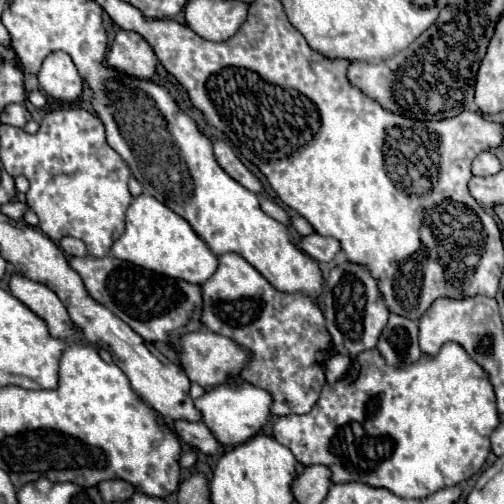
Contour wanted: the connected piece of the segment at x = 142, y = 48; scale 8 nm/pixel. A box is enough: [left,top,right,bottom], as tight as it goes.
[106,30,156,80]

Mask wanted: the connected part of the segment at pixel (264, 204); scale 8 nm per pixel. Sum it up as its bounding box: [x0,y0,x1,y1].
[260,198,290,224]

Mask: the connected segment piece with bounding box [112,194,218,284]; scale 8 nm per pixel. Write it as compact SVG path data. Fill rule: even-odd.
M148 194L134 198L130 208L126 210L126 232L114 242L112 254L120 260L128 260L130 264L186 280L190 284L204 284L218 266L216 256L196 236L190 224Z

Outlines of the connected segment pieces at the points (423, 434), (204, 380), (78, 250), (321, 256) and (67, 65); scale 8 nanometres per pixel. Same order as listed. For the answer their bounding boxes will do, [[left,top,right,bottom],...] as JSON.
[[272,342,498,498],[170,330,248,388],[60,236,88,256],[298,234,340,262],[38,52,84,100]]

